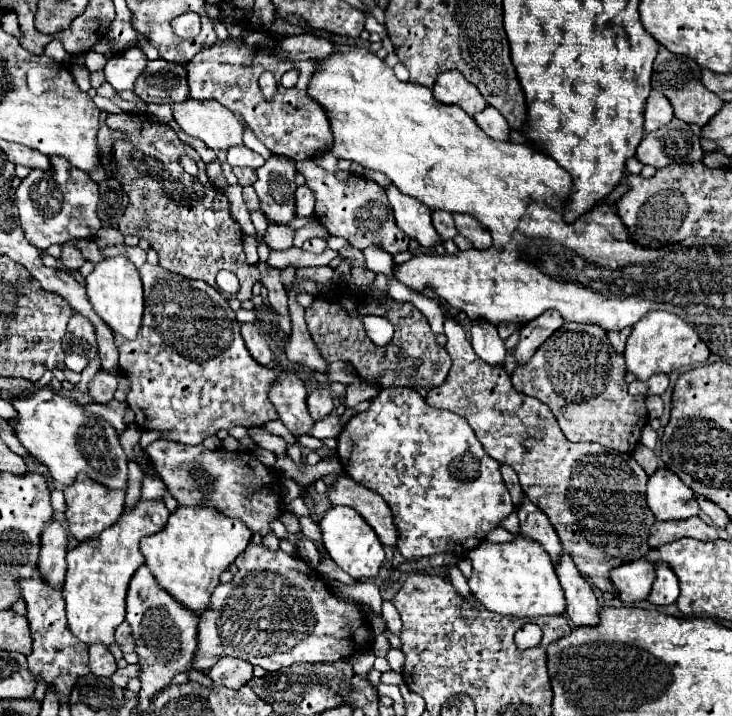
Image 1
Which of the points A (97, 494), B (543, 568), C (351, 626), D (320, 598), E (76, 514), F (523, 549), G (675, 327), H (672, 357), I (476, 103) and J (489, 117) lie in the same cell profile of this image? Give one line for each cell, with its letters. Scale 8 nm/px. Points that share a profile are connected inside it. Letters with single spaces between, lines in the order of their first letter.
A E
B F
C D
G H
I
J

